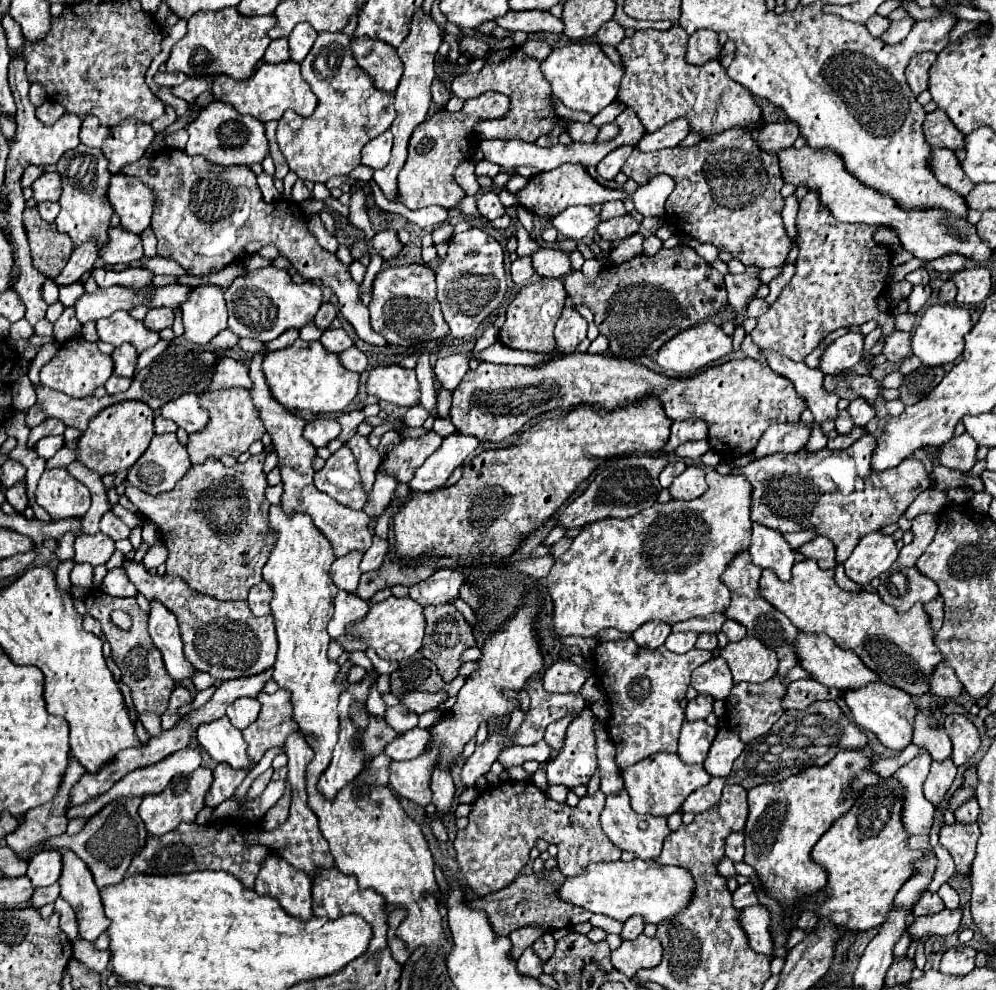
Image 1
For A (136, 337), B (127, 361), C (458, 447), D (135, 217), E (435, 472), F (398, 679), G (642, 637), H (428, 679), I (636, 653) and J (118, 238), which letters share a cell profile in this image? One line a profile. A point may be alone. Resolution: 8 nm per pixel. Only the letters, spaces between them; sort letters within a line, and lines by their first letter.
A
B
C E
D
F H
G
I
J

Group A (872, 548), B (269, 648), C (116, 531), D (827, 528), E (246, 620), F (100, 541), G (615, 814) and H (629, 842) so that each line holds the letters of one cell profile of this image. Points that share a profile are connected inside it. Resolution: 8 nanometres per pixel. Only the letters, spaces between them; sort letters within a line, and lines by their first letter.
A
B E
C
D
F
G H

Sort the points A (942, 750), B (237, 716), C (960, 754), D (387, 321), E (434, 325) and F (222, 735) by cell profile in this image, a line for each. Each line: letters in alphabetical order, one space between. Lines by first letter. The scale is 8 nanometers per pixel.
A
B
C
D E
F

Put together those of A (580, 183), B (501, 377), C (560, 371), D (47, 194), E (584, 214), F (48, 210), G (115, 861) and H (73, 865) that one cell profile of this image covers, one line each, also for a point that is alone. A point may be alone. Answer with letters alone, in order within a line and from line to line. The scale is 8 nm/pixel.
A
B C
D
E
F
G
H

